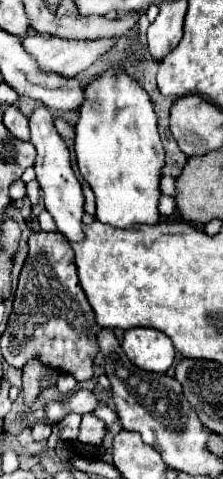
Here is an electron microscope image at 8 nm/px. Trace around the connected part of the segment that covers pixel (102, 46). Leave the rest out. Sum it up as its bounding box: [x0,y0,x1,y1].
[25,37,113,77]

